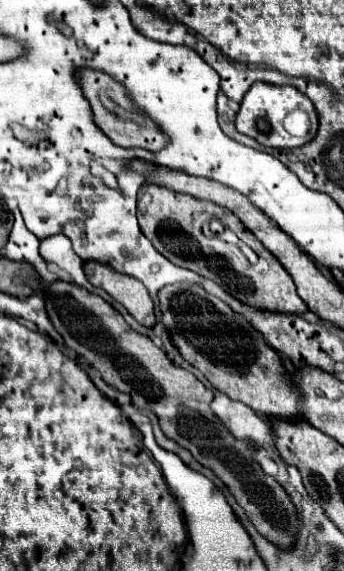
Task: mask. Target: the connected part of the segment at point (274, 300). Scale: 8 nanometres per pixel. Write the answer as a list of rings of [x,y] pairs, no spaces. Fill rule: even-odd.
[[[147,183],[139,189],[139,195],[137,195],[139,227],[141,227],[143,235],[153,243],[153,247],[159,253],[163,253],[165,257],[169,257],[169,261],[215,281],[219,287],[223,287],[229,295],[233,295],[241,303],[261,309],[261,311],[271,311],[271,313],[291,313],[291,315],[307,313],[309,307],[297,295],[291,275],[283,269],[283,265],[277,261],[277,257],[273,257],[263,247],[263,243],[245,229],[245,225],[231,211],[225,213],[227,223],[237,233],[239,239],[243,239],[249,247],[253,247],[253,251],[257,251],[259,261],[255,265],[251,265],[245,259],[245,255],[239,251],[237,245],[207,239],[201,233],[201,219],[197,215],[201,215],[201,211],[207,209],[207,205],[211,205],[211,203],[199,201],[191,195],[179,195],[169,189]]]

